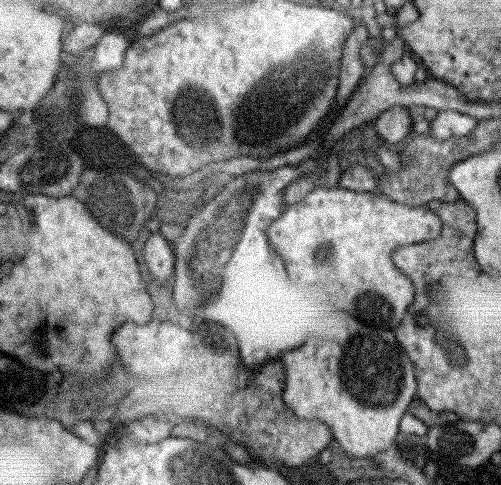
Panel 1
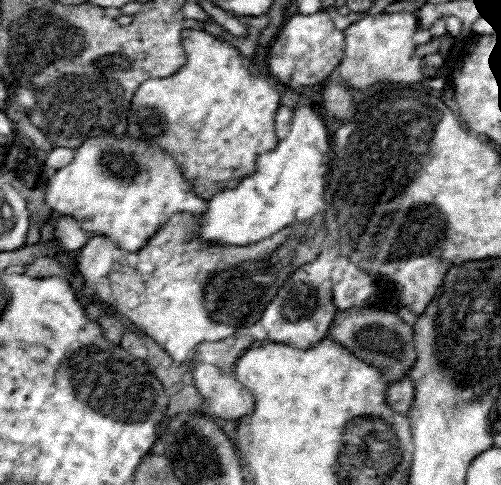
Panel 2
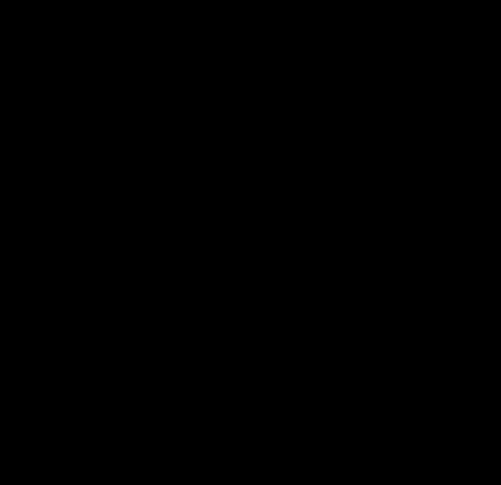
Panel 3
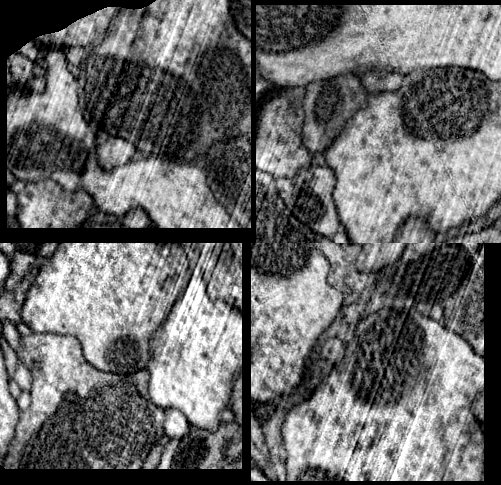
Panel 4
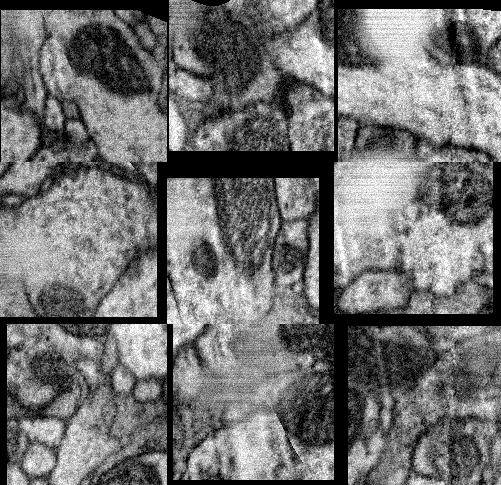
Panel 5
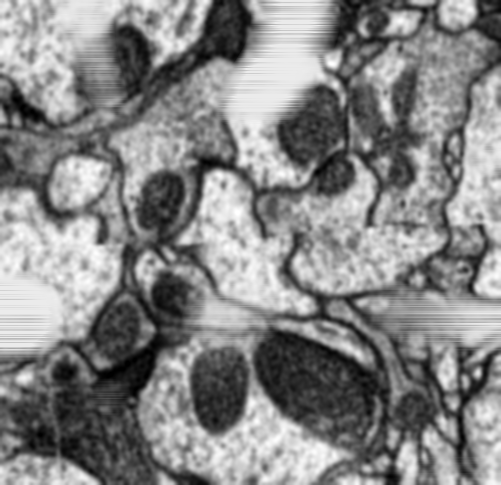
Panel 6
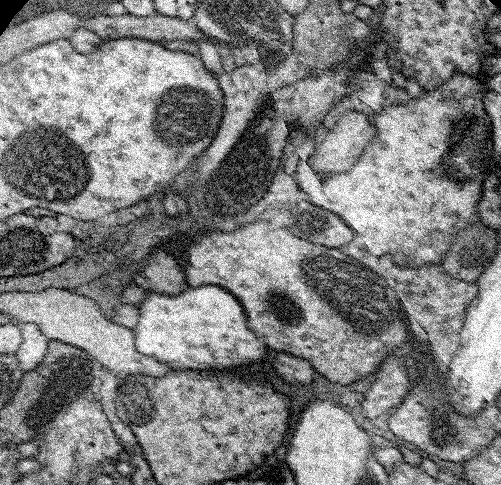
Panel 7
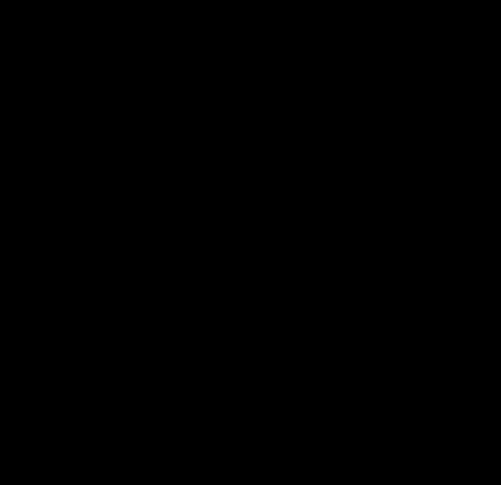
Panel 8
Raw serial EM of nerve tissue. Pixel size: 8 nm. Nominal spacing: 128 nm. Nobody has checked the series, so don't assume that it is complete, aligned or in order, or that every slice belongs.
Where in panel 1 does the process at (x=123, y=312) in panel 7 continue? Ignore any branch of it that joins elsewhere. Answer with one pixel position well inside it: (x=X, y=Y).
(x=409, y=425)

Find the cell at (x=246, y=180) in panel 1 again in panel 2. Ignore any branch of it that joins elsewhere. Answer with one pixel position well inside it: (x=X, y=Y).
(x=287, y=189)

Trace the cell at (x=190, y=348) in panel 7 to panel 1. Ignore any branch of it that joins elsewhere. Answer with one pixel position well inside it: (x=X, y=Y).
(x=355, y=379)

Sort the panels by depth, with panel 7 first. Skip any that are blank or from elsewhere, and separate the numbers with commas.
7, 5, 4, 2, 6, 1

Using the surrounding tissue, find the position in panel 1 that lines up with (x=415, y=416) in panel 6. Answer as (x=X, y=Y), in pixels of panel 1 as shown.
(x=380, y=31)

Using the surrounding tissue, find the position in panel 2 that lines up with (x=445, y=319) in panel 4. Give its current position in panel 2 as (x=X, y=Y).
(x=149, y=450)

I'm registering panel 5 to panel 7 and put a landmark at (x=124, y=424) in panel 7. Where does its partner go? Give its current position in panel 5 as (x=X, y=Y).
(x=29, y=300)

